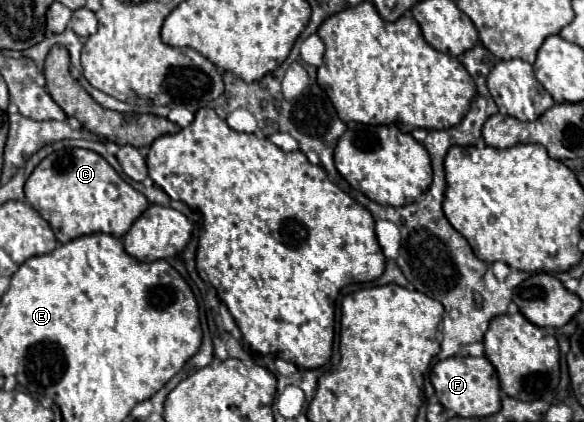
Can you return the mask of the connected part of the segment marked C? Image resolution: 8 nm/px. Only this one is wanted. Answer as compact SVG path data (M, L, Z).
M63 149L47 155L25 183L29 205L51 225L61 243L89 233L123 237L133 221L149 207L143 193L125 183L117 171L95 151Z

